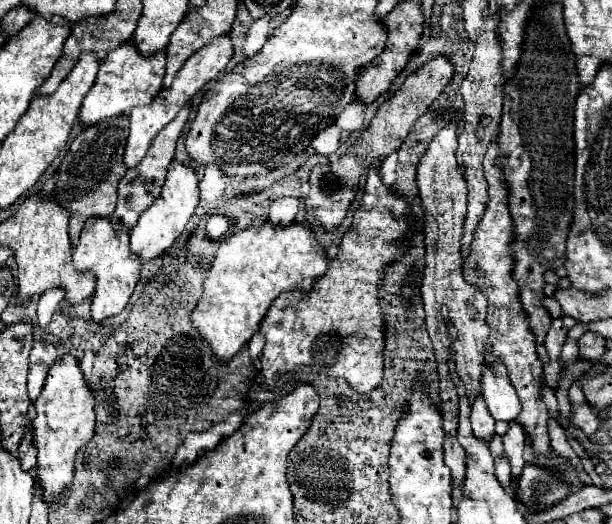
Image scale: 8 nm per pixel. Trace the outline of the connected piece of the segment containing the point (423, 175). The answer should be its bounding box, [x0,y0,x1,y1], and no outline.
[418,125,490,501]

